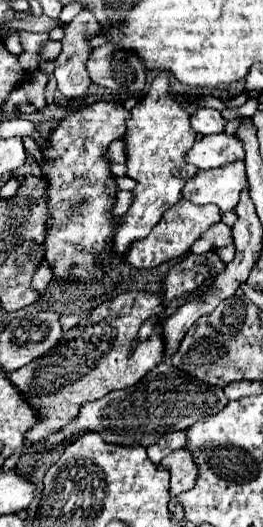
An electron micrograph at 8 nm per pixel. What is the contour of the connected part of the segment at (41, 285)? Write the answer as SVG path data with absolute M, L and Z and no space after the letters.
M46 263L44 265L42 264L33 276L32 286L35 290L43 293L53 278L54 275L50 266L46 265Z

